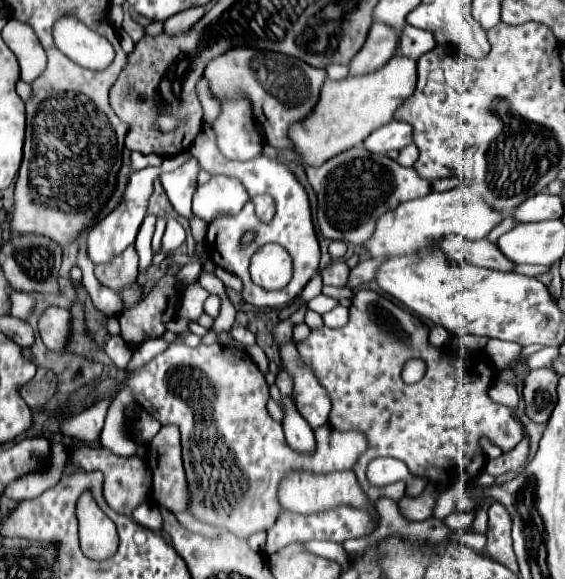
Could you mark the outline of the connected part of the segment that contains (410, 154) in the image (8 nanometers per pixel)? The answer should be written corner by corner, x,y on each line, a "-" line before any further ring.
408,145
404,151
400,151
398,163
400,165
414,165
418,159
418,147
416,145

